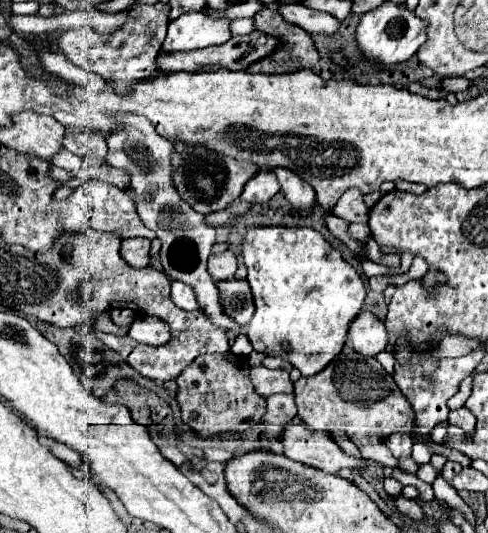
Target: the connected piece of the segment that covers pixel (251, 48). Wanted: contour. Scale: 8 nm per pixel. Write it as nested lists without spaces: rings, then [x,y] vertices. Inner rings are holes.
[[[251,32],[245,36],[231,36],[229,42],[221,44],[221,46],[211,46],[211,48],[201,48],[201,50],[193,50],[189,54],[159,54],[159,62],[157,68],[163,72],[205,72],[205,70],[219,70],[219,68],[227,68],[227,70],[245,70],[249,64],[261,60],[263,56],[271,54],[277,46],[277,38],[261,34],[261,32]]]

